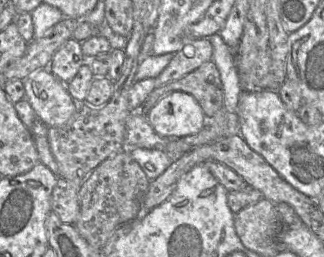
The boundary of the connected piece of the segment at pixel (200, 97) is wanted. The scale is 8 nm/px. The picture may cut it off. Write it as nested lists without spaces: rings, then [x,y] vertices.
[[[213,60],[203,63],[199,68],[178,80],[155,88],[140,106],[139,113],[146,115],[161,98],[173,91],[191,94],[200,104],[208,119],[224,108],[223,85],[219,70]]]

